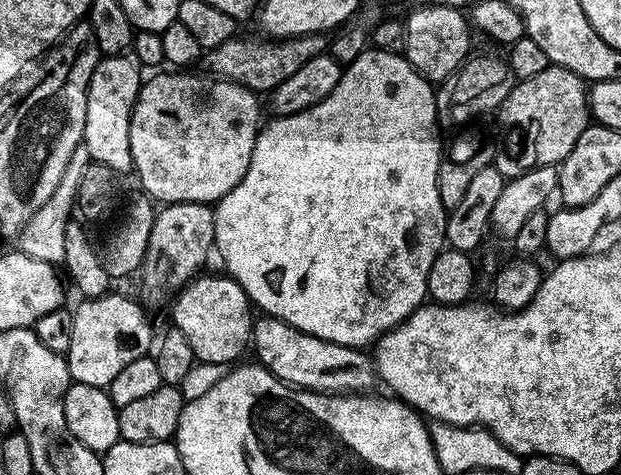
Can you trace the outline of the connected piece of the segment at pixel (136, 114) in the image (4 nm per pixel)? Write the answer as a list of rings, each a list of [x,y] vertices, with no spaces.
[[[168,70],[168,71],[172,71],[172,72],[161,71],[159,74],[156,74],[156,75],[161,74],[161,76],[156,76],[153,78],[153,80],[145,79],[140,89],[140,97],[136,99],[136,109],[132,111],[132,125],[130,126],[130,142],[132,143],[132,158],[133,158],[135,167],[138,169],[138,172],[140,168],[140,176],[142,179],[144,179],[145,186],[148,187],[148,189],[146,189],[147,195],[151,197],[153,201],[171,202],[173,204],[177,204],[178,202],[198,202],[199,204],[215,205],[217,202],[221,200],[223,196],[225,196],[226,194],[230,194],[230,190],[234,190],[234,186],[238,186],[238,182],[242,182],[242,178],[248,172],[248,167],[250,166],[250,162],[252,161],[252,151],[254,150],[254,146],[256,145],[258,129],[261,127],[260,104],[258,101],[256,101],[256,100],[259,100],[257,93],[251,92],[249,88],[244,88],[240,84],[235,84],[233,80],[221,80],[219,78],[213,78],[211,75],[208,75],[208,74],[203,74],[204,76],[187,76],[187,74],[184,73],[187,71],[184,71],[184,70]]]

